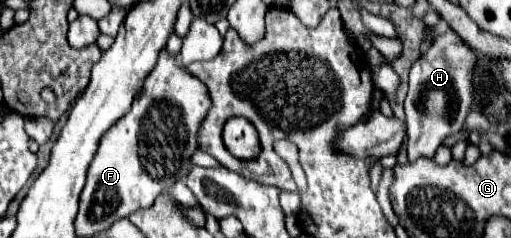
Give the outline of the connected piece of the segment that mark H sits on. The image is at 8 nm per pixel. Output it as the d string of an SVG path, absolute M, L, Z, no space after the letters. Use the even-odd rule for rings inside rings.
M454 31L438 35L426 55L422 55L410 69L410 91L406 97L406 107L416 107L412 113L406 113L408 125L408 161L420 157L432 157L434 151L448 135L456 135L464 127L468 115L468 105L474 97L472 73L476 55L466 47ZM436 107L436 109L432 109Z

